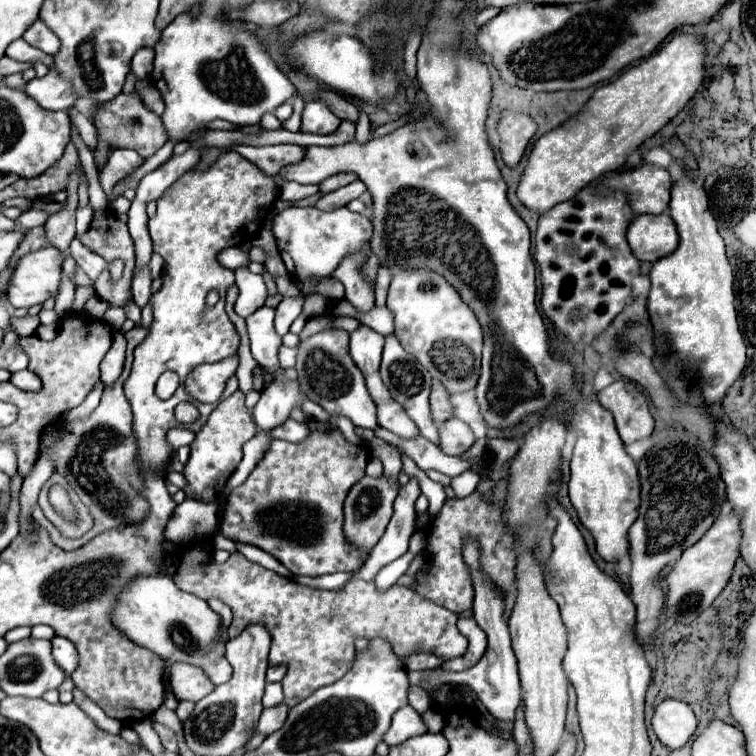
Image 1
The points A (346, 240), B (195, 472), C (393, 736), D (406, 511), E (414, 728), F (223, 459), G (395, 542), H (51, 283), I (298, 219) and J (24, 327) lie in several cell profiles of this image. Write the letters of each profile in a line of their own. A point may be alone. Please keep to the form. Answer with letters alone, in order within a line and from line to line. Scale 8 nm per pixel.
A I
B F
C E
D G
H
J

